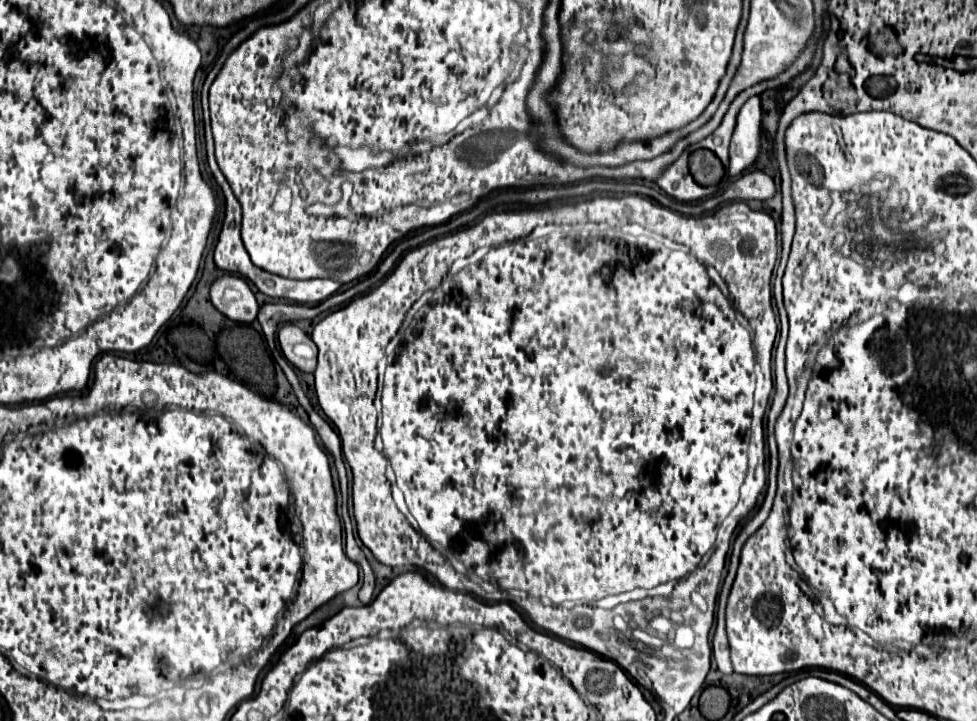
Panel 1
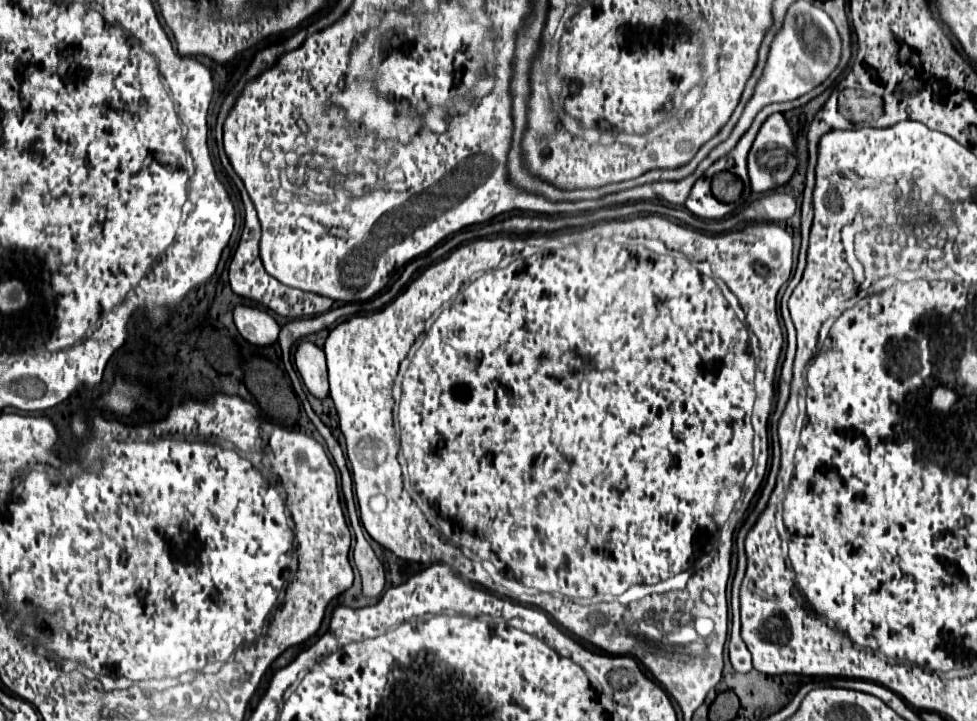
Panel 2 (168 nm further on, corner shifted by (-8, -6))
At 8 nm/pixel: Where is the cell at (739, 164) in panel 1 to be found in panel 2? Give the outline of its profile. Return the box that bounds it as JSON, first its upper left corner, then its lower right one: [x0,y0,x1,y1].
[749,114,799,192]

